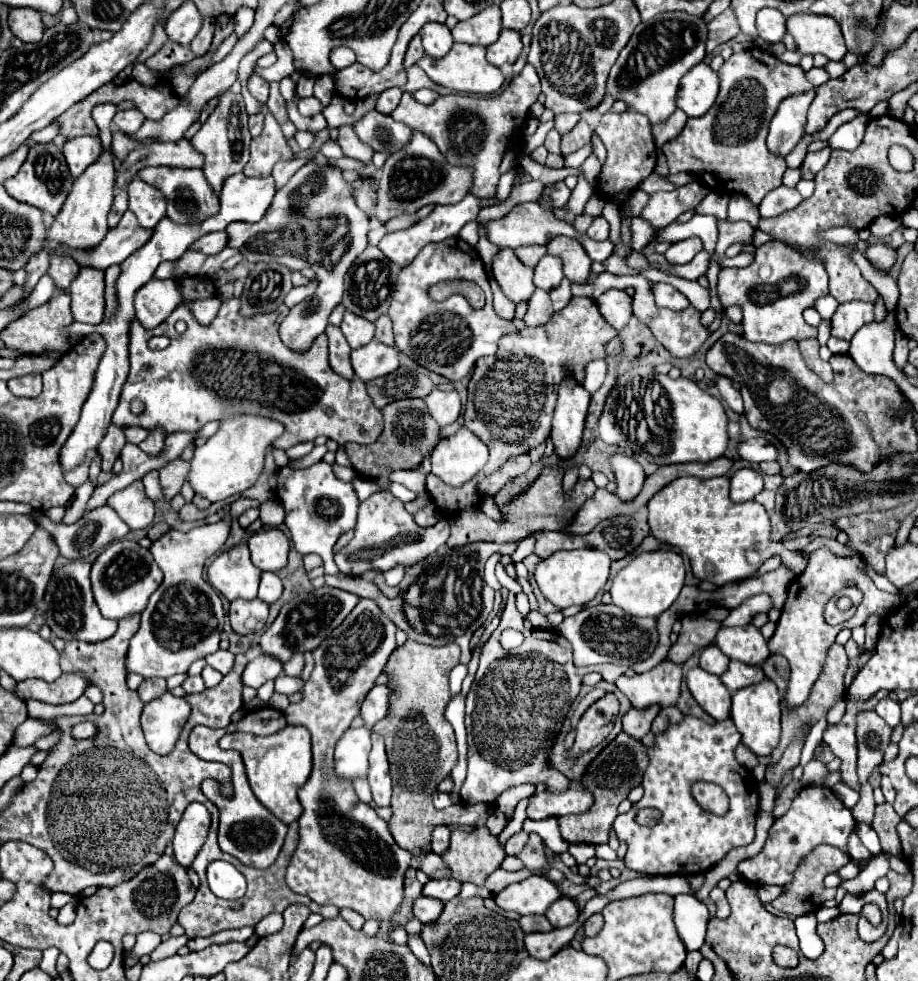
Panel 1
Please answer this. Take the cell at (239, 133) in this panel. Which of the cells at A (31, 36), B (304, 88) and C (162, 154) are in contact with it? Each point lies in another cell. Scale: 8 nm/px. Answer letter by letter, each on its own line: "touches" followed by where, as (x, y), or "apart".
A: apart
B: apart
C: touches (199, 152)

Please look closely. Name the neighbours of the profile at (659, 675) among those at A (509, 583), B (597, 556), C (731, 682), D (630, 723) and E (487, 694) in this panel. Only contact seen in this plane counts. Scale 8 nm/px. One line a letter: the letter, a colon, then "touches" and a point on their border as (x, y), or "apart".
A: apart
B: apart
C: apart
D: touches (647, 707)
E: touches (621, 675)

